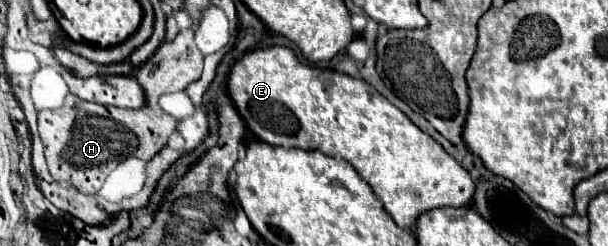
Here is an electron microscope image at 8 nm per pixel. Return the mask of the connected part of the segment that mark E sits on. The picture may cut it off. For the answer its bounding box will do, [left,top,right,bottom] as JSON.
[228,47,474,229]

